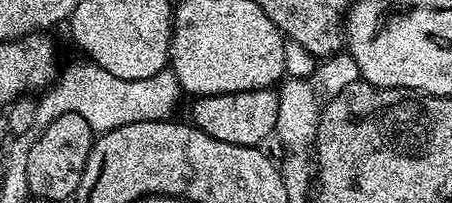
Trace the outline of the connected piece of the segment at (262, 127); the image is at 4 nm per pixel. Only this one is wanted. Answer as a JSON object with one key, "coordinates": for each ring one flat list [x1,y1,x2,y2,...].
{"coordinates":[[274,88,249,90,235,94,203,94,193,99,189,121,197,130,204,131,224,144,258,146,277,128,277,113,280,107,279,91]]}

